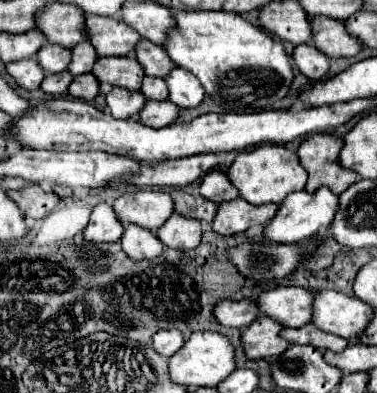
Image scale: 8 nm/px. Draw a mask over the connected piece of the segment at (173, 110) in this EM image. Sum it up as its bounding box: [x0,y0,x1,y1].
[140,101,180,129]

